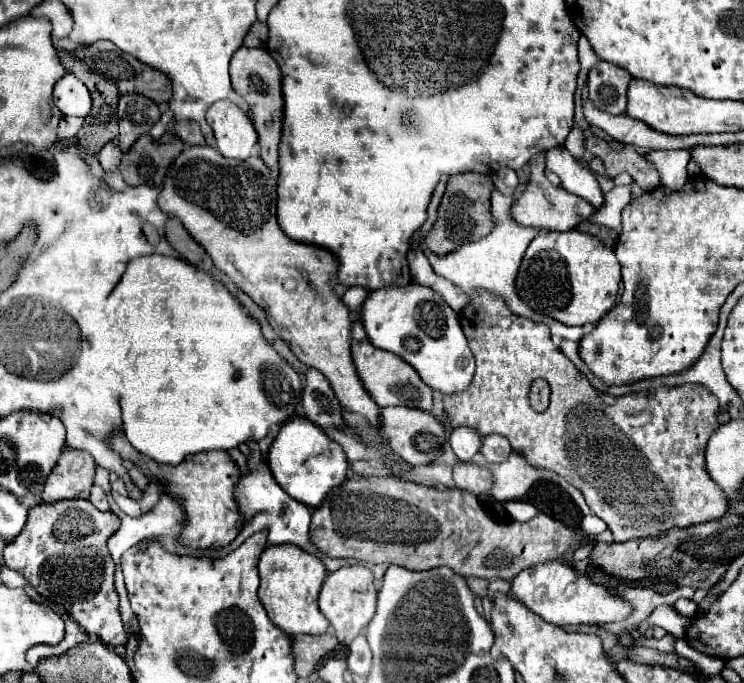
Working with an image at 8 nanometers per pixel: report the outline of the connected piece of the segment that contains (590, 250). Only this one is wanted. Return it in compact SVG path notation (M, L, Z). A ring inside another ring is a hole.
M575 229L537 235L527 247L517 279L519 295L529 307L565 325L597 323L615 305L619 283L621 265L613 249Z

